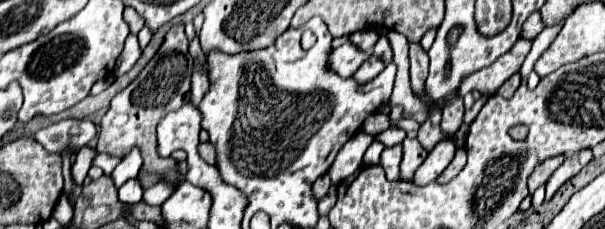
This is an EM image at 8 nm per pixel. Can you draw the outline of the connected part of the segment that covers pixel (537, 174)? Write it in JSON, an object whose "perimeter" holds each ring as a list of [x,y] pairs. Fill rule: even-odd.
{"perimeter":[[[563,156],[547,158],[547,162],[541,162],[541,164],[531,172],[531,178],[527,180],[527,188],[529,188],[529,192],[533,194],[537,186],[545,184],[545,182],[549,180],[549,176],[551,176],[559,166],[561,166],[561,162],[563,162]]]}

